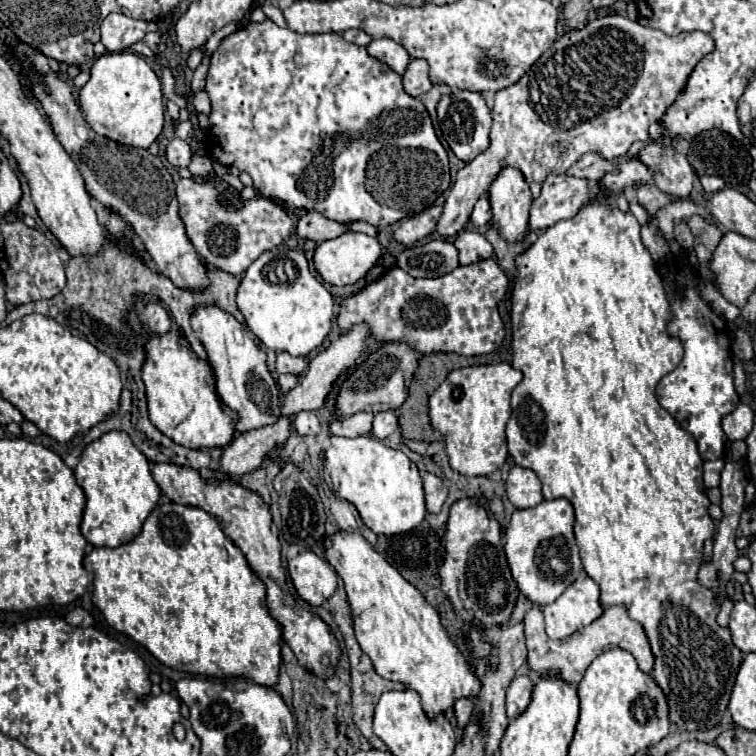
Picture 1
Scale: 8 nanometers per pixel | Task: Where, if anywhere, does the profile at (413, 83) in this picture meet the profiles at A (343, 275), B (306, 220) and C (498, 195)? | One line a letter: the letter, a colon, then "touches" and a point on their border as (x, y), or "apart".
A: apart
B: apart
C: apart

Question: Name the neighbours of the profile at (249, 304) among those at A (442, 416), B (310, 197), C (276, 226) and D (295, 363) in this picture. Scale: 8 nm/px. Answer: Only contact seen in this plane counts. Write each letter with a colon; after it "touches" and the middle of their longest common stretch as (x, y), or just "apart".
A: apart
B: apart
C: touches (258, 257)
D: touches (292, 354)

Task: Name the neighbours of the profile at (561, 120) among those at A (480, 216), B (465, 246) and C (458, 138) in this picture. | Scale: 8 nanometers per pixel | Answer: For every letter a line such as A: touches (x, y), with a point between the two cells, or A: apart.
A: touches (473, 207)
B: touches (458, 233)
C: touches (489, 139)

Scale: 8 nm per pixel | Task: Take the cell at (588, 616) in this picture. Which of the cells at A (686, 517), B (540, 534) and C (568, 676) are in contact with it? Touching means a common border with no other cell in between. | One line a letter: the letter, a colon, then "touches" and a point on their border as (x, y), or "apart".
A: touches (598, 587)
B: touches (563, 591)
C: touches (569, 635)

